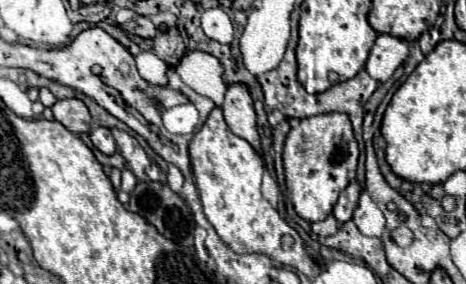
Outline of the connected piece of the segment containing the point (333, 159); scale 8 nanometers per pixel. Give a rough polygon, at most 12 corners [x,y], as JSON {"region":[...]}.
{"region":[[347,114],[303,118],[287,134],[295,212],[325,220],[355,180]]}

